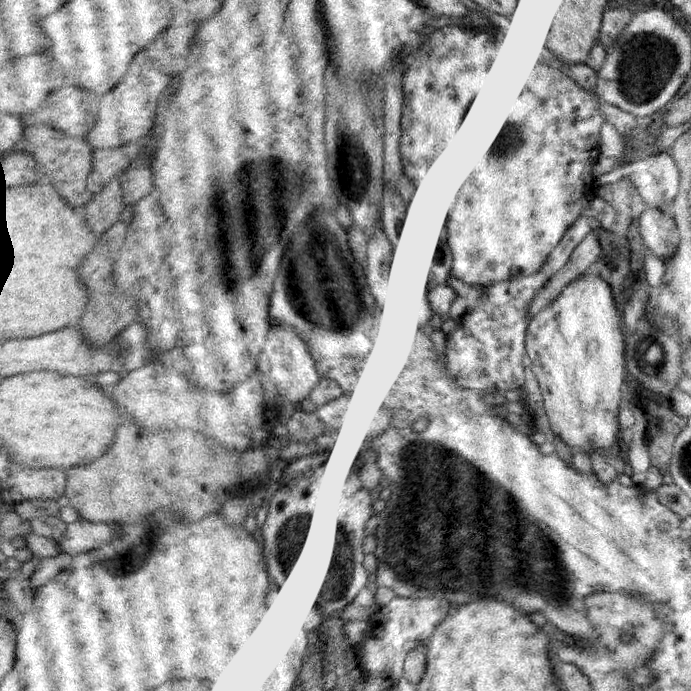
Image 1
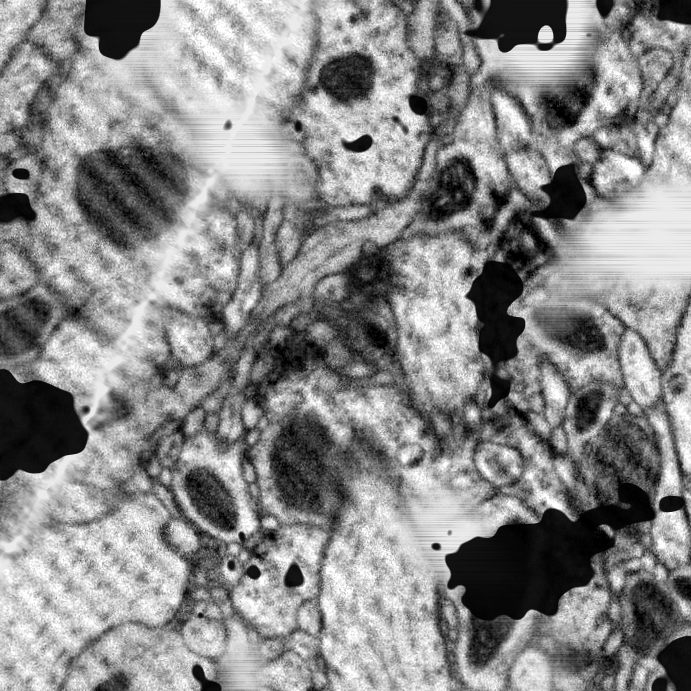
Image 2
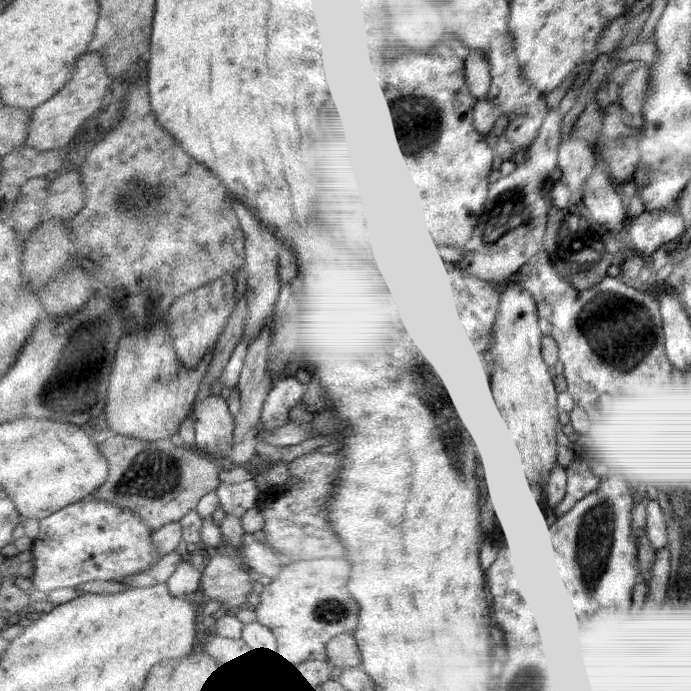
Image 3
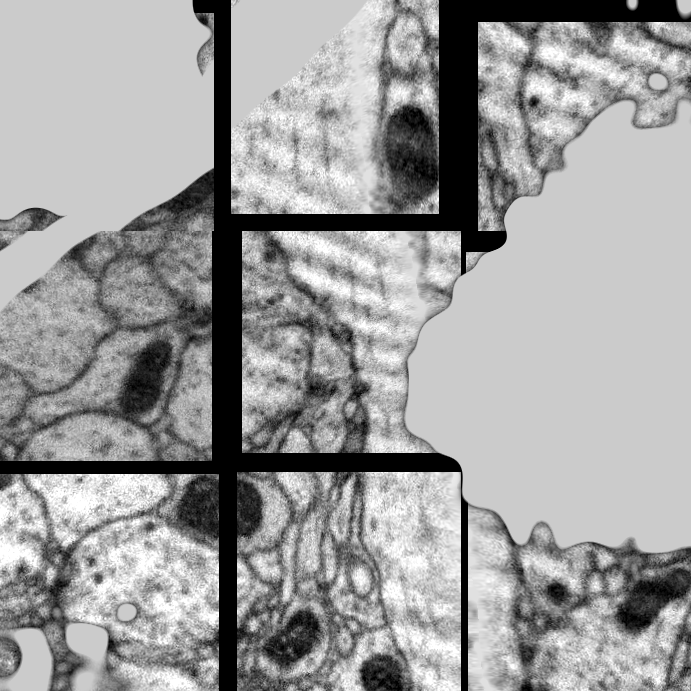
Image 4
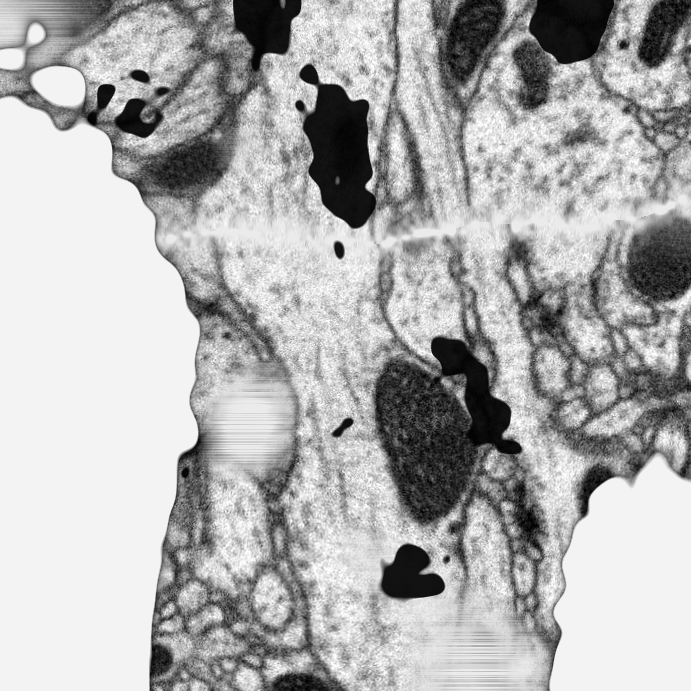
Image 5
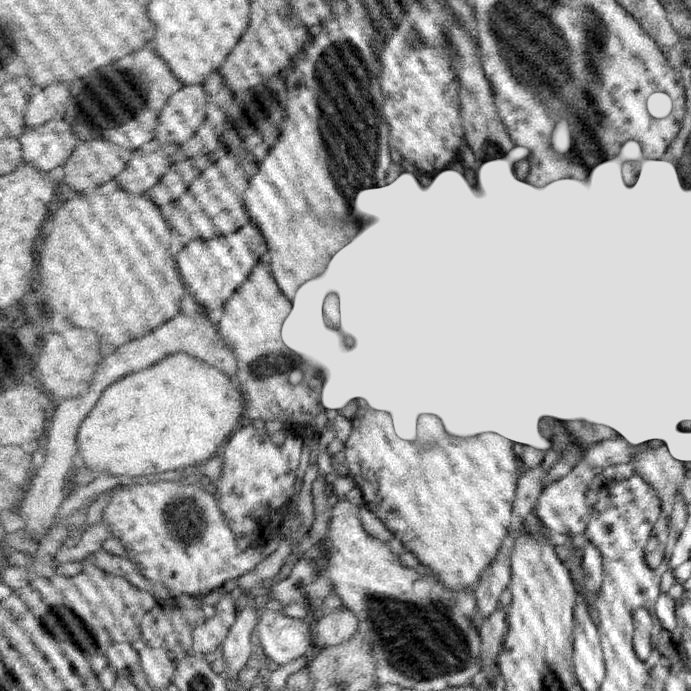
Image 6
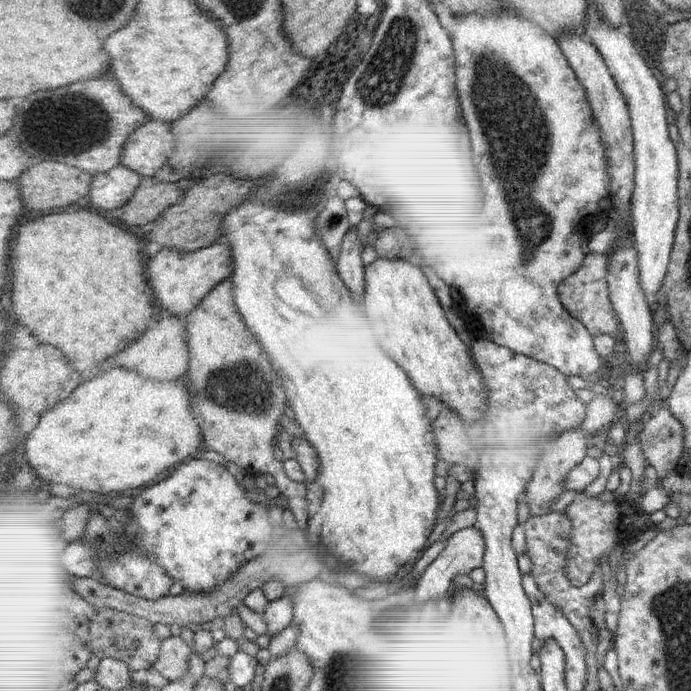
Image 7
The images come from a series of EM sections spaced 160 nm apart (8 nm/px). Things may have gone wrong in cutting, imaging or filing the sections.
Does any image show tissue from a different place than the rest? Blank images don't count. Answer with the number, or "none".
none

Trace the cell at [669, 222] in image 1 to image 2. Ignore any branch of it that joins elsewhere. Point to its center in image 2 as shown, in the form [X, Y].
[530, 169]

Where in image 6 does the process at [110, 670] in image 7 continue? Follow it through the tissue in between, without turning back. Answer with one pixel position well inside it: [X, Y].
[156, 668]

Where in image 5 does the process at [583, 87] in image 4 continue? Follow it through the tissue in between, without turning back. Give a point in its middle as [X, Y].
[557, 163]

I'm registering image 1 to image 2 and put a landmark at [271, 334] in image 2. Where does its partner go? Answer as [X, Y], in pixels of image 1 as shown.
[431, 403]

